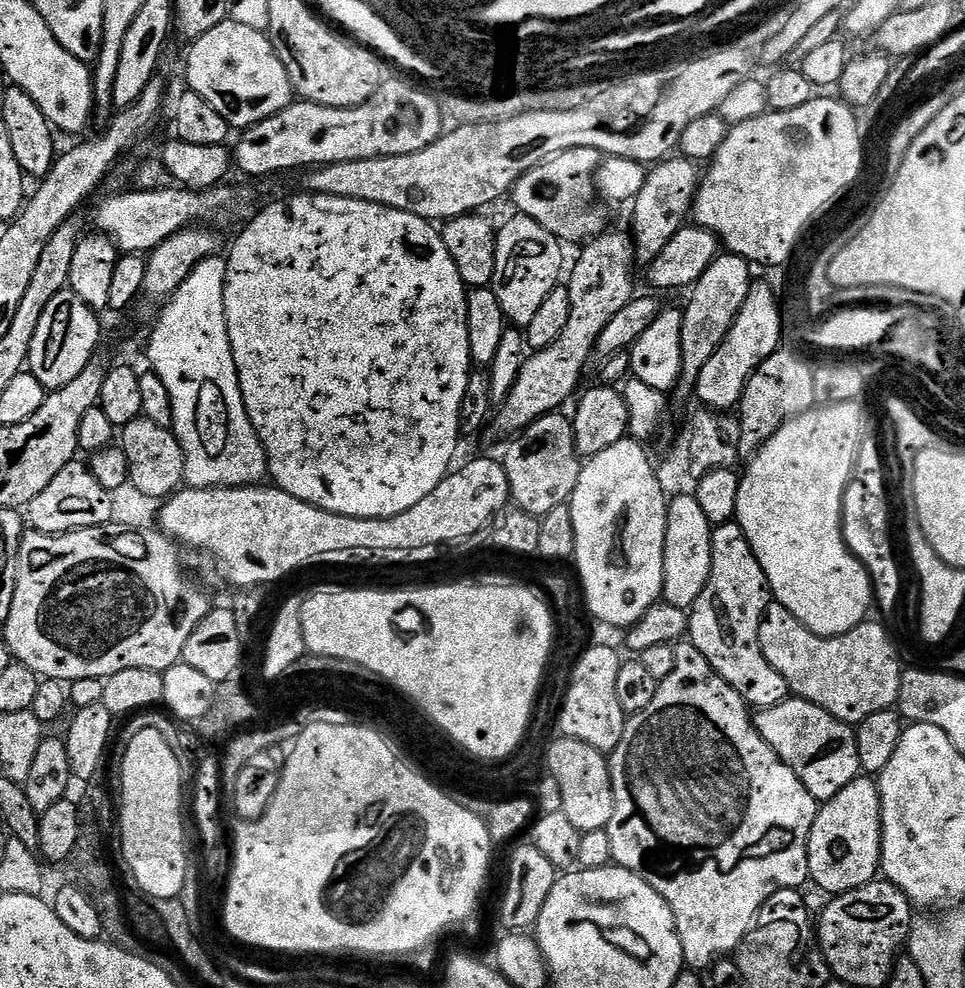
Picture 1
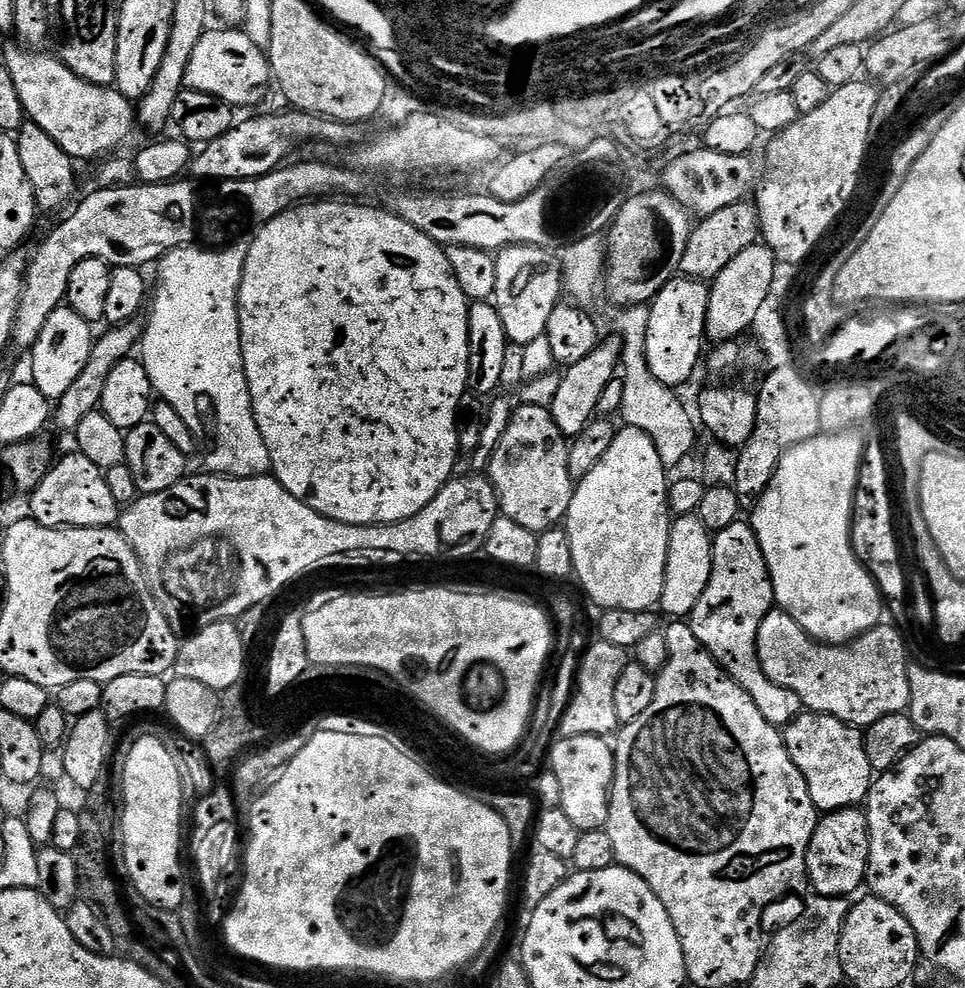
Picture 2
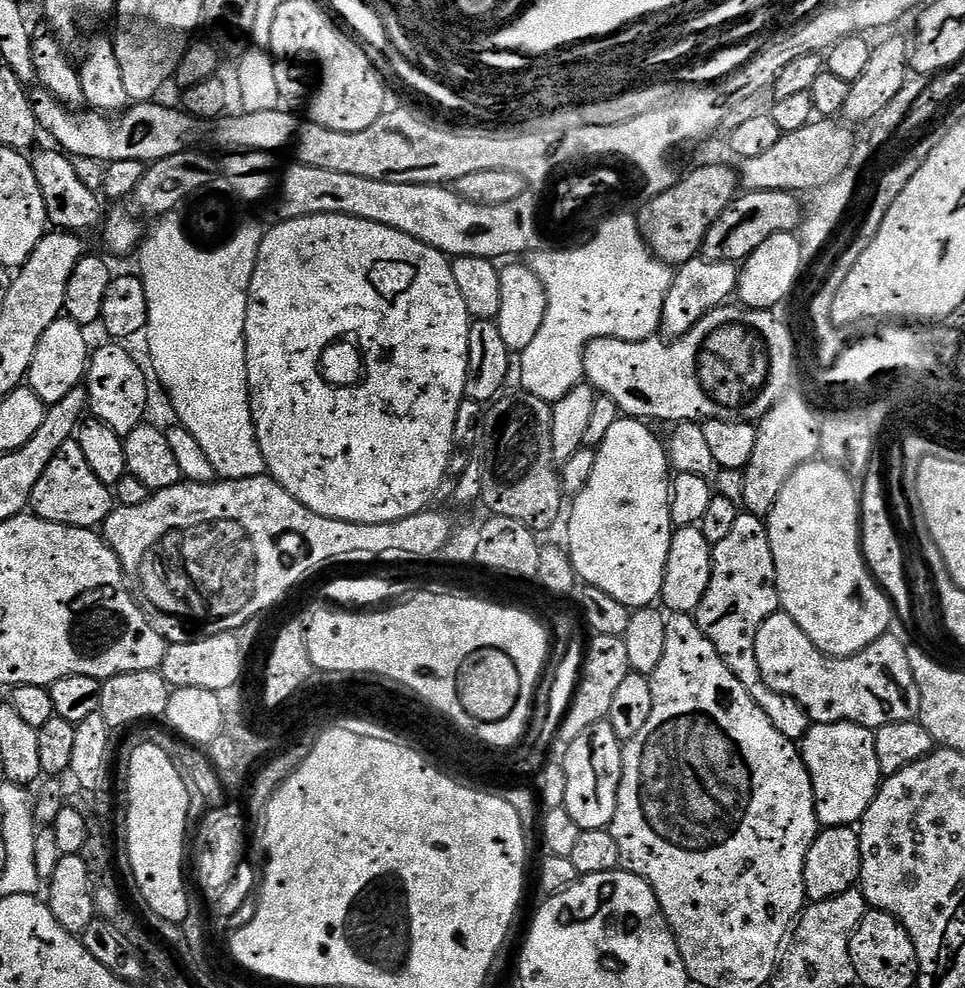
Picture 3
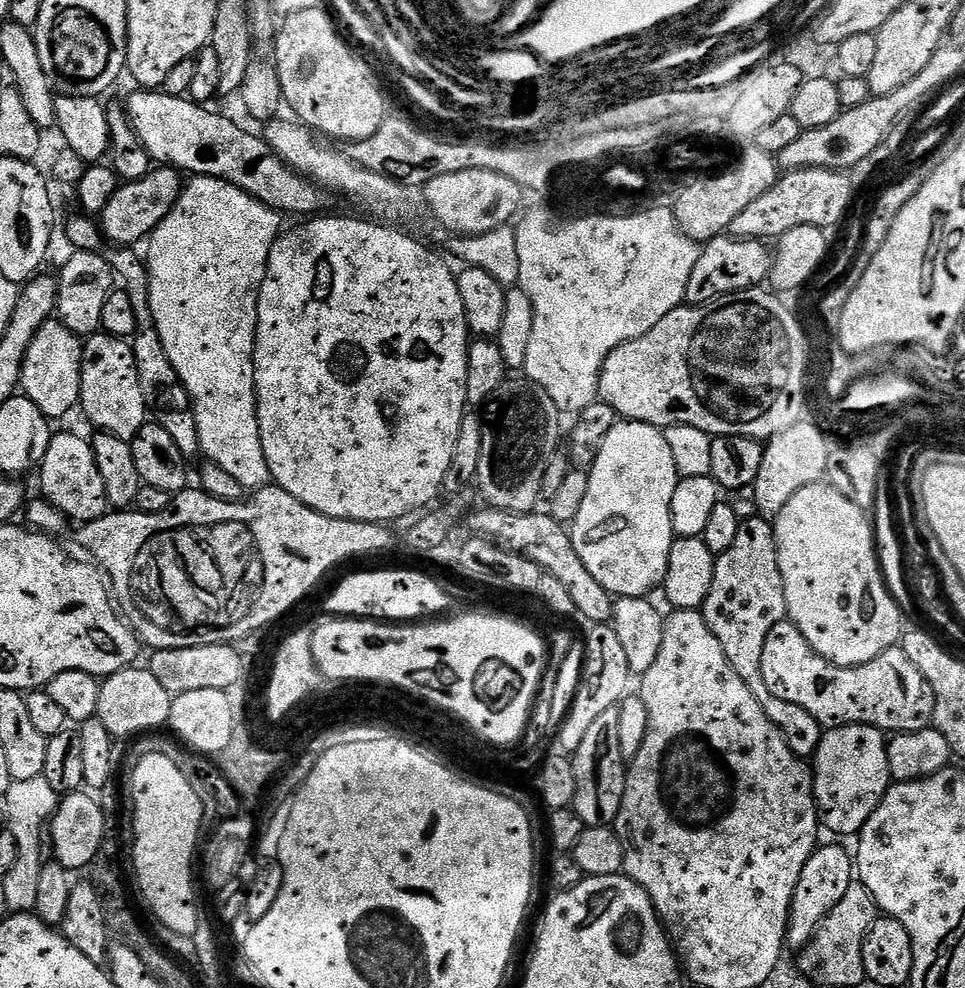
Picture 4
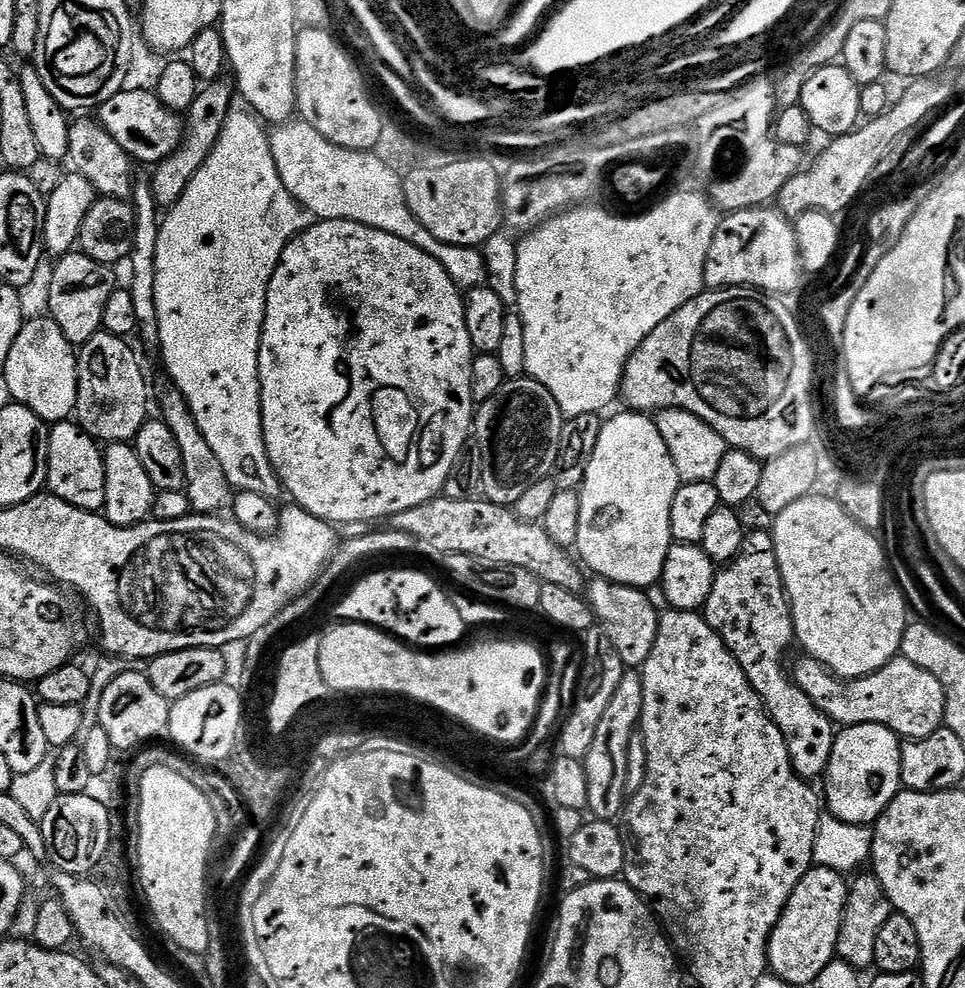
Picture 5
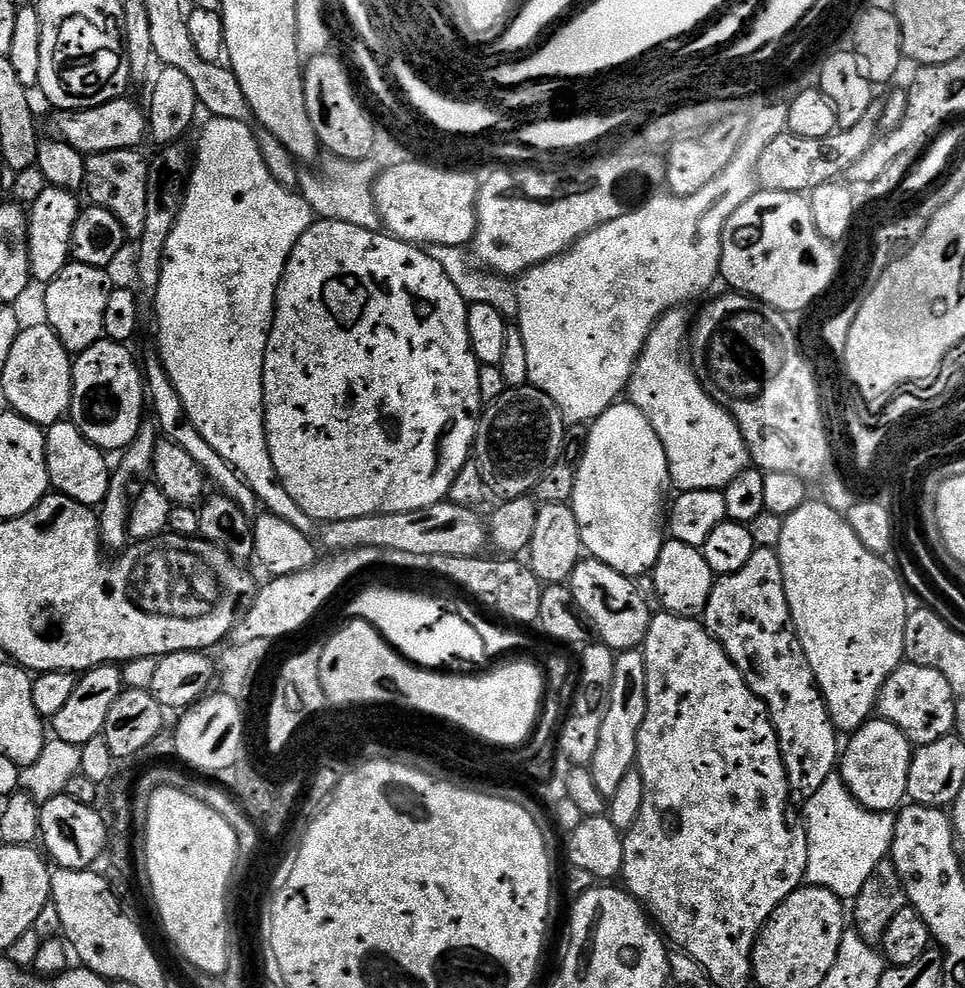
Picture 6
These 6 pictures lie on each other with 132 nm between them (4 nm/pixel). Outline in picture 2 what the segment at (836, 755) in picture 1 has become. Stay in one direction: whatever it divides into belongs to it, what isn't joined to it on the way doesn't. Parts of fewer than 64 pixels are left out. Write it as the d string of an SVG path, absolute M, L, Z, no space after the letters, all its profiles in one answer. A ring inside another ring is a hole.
M805 710L798 718L794 718L794 722L784 725L782 735L794 766L798 766L806 778L806 786L817 813L827 814L843 808L855 808L867 801L874 773L870 761L866 759L861 729L843 724L833 716Z

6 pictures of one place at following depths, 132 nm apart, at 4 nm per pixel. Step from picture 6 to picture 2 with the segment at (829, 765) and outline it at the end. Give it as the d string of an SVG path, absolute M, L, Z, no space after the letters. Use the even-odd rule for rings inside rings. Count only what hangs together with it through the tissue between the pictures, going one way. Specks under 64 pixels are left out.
M743 519L735 520L726 526L726 530L713 535L710 582L706 582L706 590L702 598L698 598L698 606L694 606L690 623L694 638L698 638L700 645L716 659L732 681L750 694L750 702L758 706L762 718L775 728L783 729L784 725L794 722L805 707L794 690L770 682L766 670L762 670L758 662L758 626L762 626L762 618L773 611L775 604L770 570L752 525Z

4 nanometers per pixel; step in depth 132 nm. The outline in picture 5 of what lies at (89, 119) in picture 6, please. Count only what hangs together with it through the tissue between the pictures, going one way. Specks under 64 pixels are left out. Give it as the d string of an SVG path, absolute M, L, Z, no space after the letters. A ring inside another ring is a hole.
M129 87L127 90L114 94L110 102L106 102L98 110L98 123L126 150L133 161L140 160L147 166L155 166L165 160L180 144L182 120L177 113L162 106L155 91L143 92L140 88Z

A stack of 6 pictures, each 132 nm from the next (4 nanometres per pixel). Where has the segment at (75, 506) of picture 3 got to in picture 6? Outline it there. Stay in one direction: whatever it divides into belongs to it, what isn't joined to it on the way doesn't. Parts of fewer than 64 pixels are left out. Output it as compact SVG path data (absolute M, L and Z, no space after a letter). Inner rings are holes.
M65 418L56 424L47 425L46 466L48 467L48 483L59 495L74 498L74 502L89 506L100 506L107 496L110 467L105 453L95 448L84 437L82 430Z

